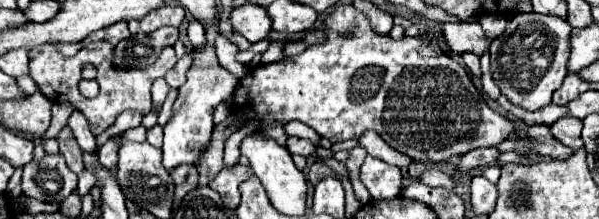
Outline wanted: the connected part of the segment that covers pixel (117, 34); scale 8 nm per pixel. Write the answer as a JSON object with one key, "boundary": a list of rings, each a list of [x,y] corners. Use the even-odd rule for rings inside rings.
{"boundary":[[[119,21],[119,23],[113,23],[109,27],[103,27],[103,29],[95,31],[95,33],[91,33],[85,39],[85,43],[89,43],[89,41],[109,41],[111,45],[117,45],[121,39],[127,39],[129,35],[131,33],[127,29],[127,23],[125,21]]]}

